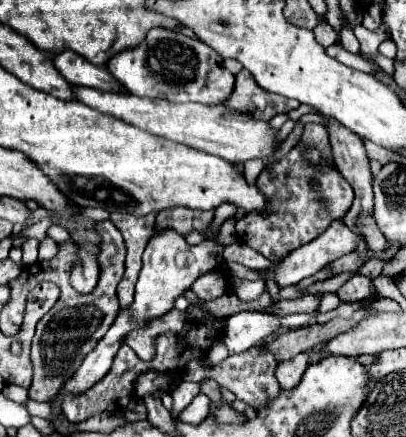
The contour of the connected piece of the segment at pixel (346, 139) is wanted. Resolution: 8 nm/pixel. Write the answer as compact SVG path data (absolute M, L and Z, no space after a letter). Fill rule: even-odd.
M334 119L328 121L328 133L330 133L330 141L332 141L332 151L334 151L334 163L338 167L338 171L342 173L342 177L352 185L356 197L354 197L354 203L350 207L350 211L346 213L344 217L344 223L348 225L350 231L354 231L358 237L360 237L360 247L356 247L356 255L358 257L368 257L370 255L370 249L366 245L366 237L362 235L360 231L360 225L358 225L358 217L362 215L372 215L374 213L374 205L372 205L372 173L370 173L370 163L368 163L368 157L366 157L366 149L364 149L364 143L360 141L360 137L356 137L352 131L340 127L340 123L336 123Z

